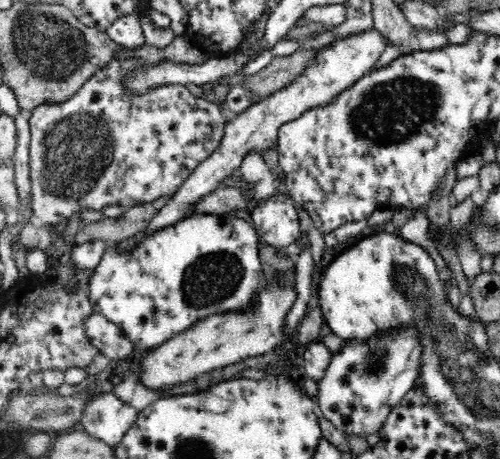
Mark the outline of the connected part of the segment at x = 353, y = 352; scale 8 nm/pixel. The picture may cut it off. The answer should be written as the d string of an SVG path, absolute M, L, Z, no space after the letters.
M416 330L402 331L398 336L373 338L368 344L345 343L338 353L333 353L332 364L328 367L325 377L318 382L316 398L323 417L343 433L363 438L373 433L379 433L387 422L388 415L395 410L400 400L404 399L404 396L413 388L416 377L420 373L420 352Z

